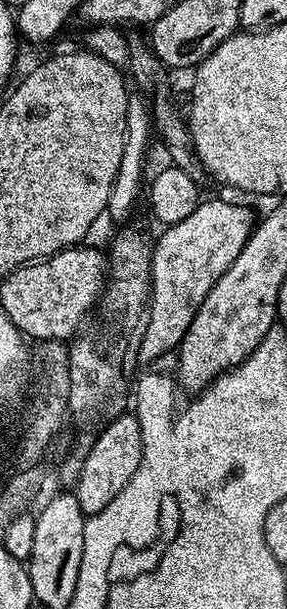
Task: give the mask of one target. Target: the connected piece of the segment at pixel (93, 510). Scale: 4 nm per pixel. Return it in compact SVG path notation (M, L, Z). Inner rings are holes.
M118 416L102 433L99 431L84 459L77 483L72 488L72 495L76 502L80 502L82 515L89 518L100 514L100 510L104 510L104 506L108 506L108 502L112 502L112 498L116 498L116 494L120 494L120 490L132 482L132 474L136 474L136 466L140 466L141 457L142 439L137 416Z

